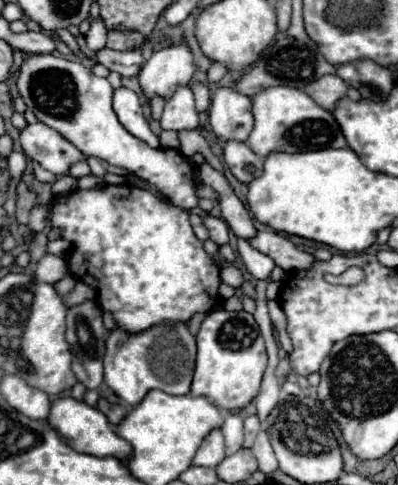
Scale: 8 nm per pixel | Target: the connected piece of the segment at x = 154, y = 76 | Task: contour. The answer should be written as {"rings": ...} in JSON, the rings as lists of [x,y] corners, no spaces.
{"rings":[[[182,41],[178,45],[154,51],[140,71],[140,85],[146,97],[162,95],[168,99],[178,87],[188,85],[194,71],[194,55],[190,45]]]}

